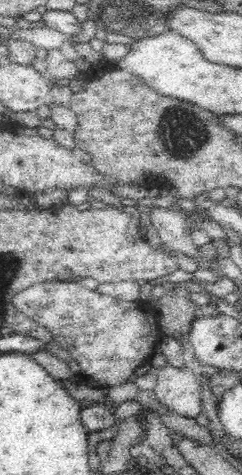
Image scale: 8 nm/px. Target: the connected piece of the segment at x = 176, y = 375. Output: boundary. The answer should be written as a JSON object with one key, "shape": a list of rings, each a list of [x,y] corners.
{"shape":[[[185,366],[159,368],[153,392],[169,412],[193,419],[202,412],[200,378]]]}

